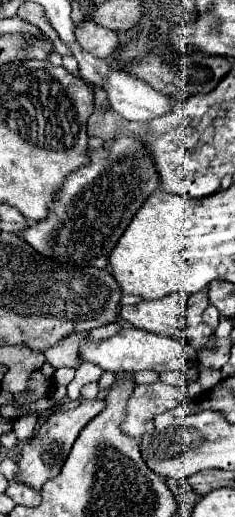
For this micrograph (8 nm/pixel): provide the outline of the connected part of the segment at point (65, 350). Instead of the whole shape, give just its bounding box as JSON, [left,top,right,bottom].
[47,333,87,369]

